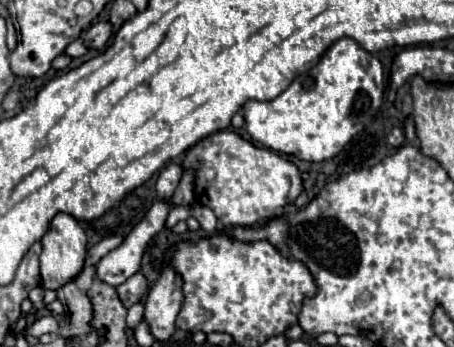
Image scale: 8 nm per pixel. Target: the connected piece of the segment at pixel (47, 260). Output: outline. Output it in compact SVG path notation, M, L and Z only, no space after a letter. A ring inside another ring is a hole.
M56 214L52 220L52 228L42 238L42 254L40 254L40 274L42 274L42 286L46 290L58 290L64 284L78 278L78 274L84 268L86 258L86 234L82 226L68 214Z

